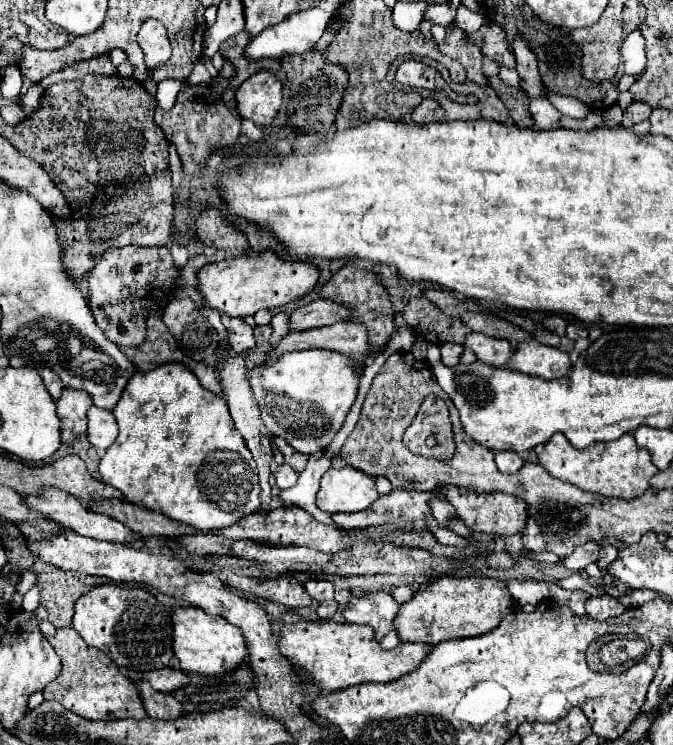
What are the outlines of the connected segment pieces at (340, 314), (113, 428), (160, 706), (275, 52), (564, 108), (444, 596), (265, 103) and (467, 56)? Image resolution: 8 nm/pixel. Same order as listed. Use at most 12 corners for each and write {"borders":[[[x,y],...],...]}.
{"borders":[[[314,300],[290,316],[290,330],[310,330],[346,320],[348,310]],[[94,406],[88,420],[90,444],[104,452],[118,436],[110,410]],[[138,684],[144,708],[154,720],[186,714],[168,692]],[[322,10],[298,12],[262,30],[244,58],[310,52],[328,22]],[[546,90],[548,102],[564,116],[586,118],[588,106],[578,98]],[[440,576],[394,620],[402,642],[480,636],[514,612],[496,578]],[[252,74],[236,90],[240,116],[270,126],[282,106],[282,80]],[[458,26],[446,28],[438,48],[456,58],[468,80],[484,86],[482,54]]]}

